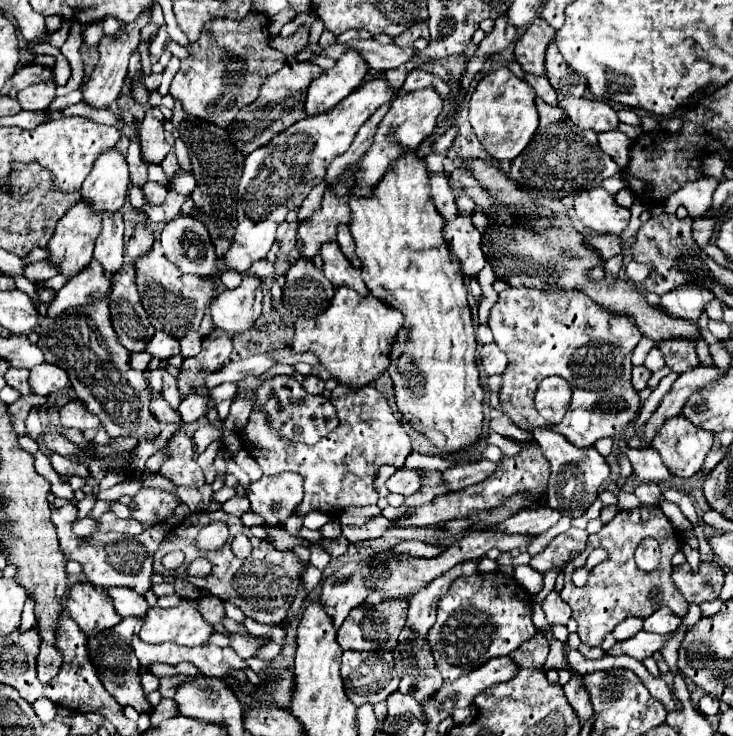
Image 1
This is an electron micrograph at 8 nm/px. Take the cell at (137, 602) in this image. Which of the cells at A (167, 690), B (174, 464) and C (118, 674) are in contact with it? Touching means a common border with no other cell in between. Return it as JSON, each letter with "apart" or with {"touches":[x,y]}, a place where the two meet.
{"A":"apart","B":"apart","C":{"touches":[131,615]}}

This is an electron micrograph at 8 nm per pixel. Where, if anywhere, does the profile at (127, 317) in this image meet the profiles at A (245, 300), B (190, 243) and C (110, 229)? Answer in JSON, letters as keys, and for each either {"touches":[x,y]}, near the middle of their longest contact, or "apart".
{"A":"apart","B":"apart","C":{"touches":[118,271]}}

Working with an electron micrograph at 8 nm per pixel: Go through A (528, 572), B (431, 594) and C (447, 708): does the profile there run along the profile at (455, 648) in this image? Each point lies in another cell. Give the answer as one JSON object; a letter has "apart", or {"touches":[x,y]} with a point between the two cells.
{"A":{"touches":[519,585]},"B":{"touches":[443,595]},"C":{"touches":[476,667]}}

